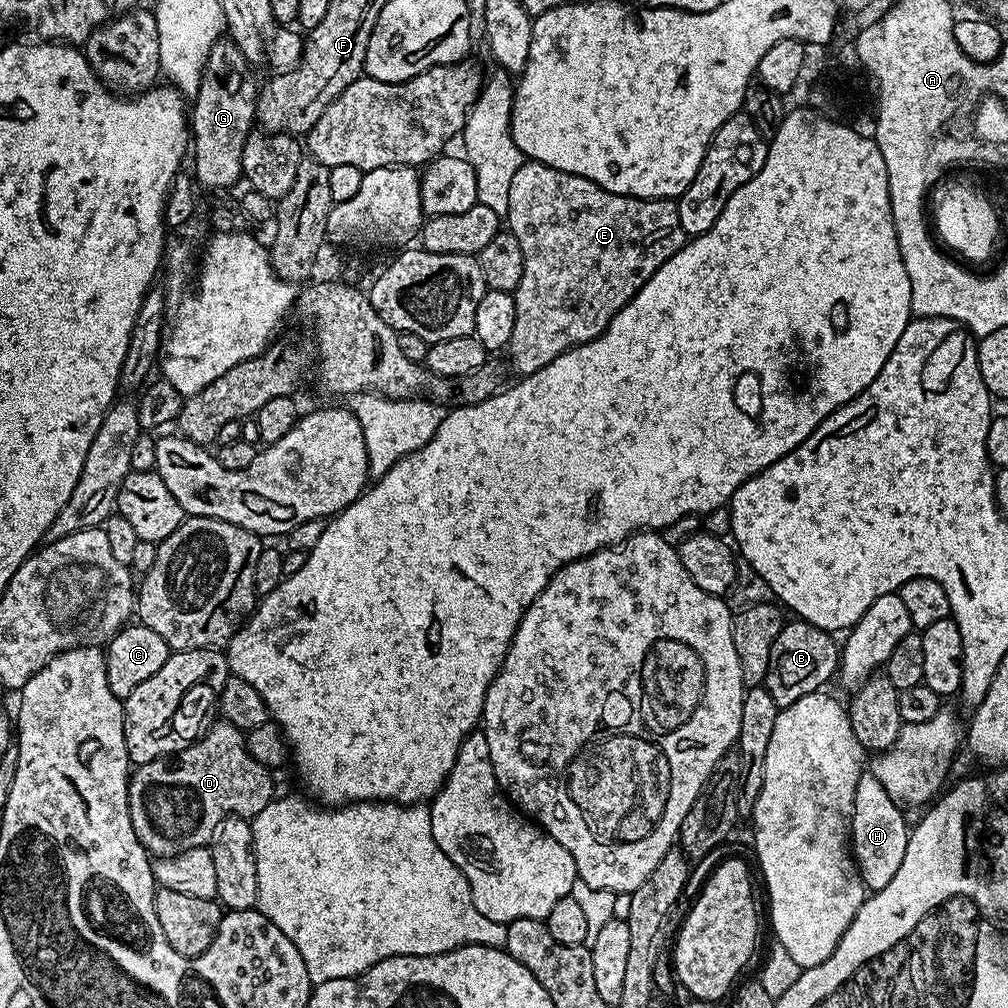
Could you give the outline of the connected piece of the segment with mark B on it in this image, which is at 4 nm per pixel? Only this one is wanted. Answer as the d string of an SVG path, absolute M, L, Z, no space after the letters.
M792 618L785 623L783 630L774 638L774 646L770 650L770 666L763 682L763 687L770 690L770 698L776 705L788 708L798 698L806 698L806 694L821 691L828 679L837 675L840 666L840 649L837 637L831 632L822 630L805 620Z

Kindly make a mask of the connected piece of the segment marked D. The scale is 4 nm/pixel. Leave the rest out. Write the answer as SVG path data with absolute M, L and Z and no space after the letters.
M220 718L217 721L213 728L211 725L181 752L160 756L157 760L139 765L131 773L128 782L128 813L134 834L138 834L138 842L153 857L177 856L186 850L207 848L216 839L216 831L226 817L257 816L273 800L270 771L262 766L262 762L254 762L254 758L250 758L250 750L246 750L244 741L245 733L235 728L229 720Z

